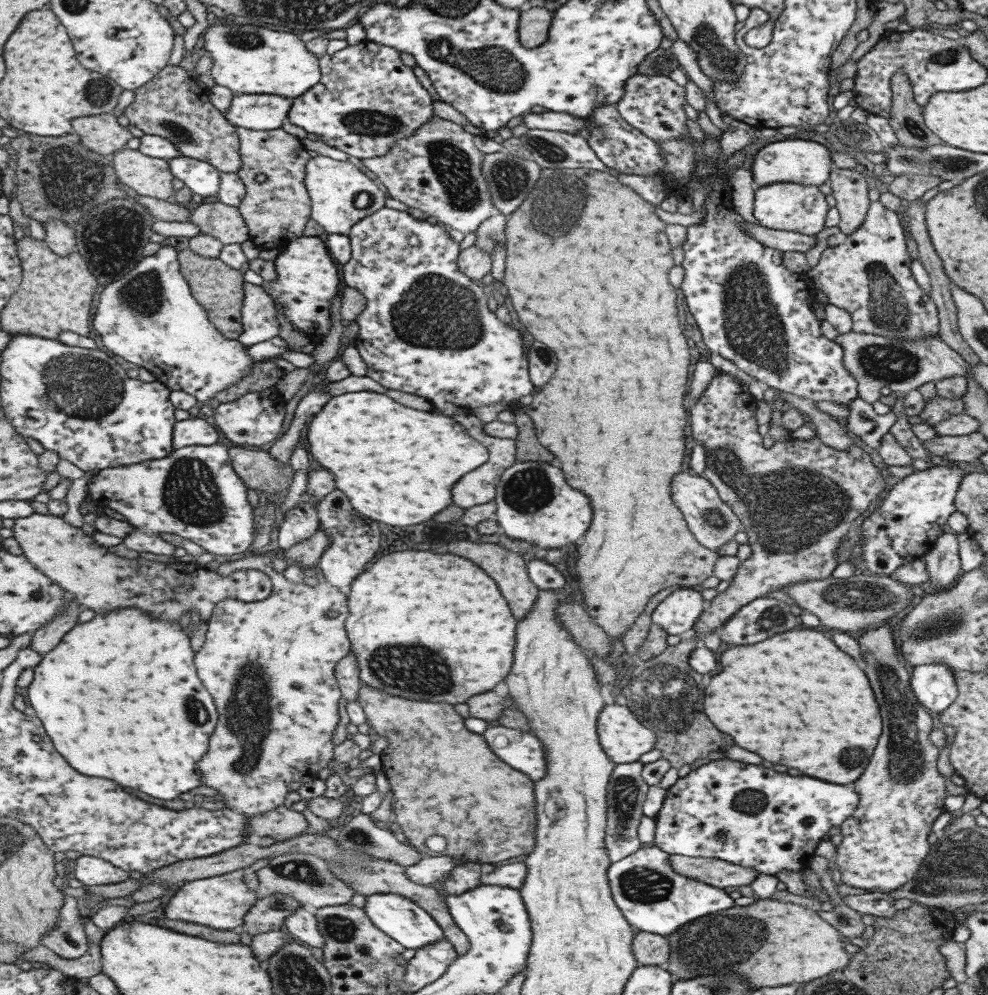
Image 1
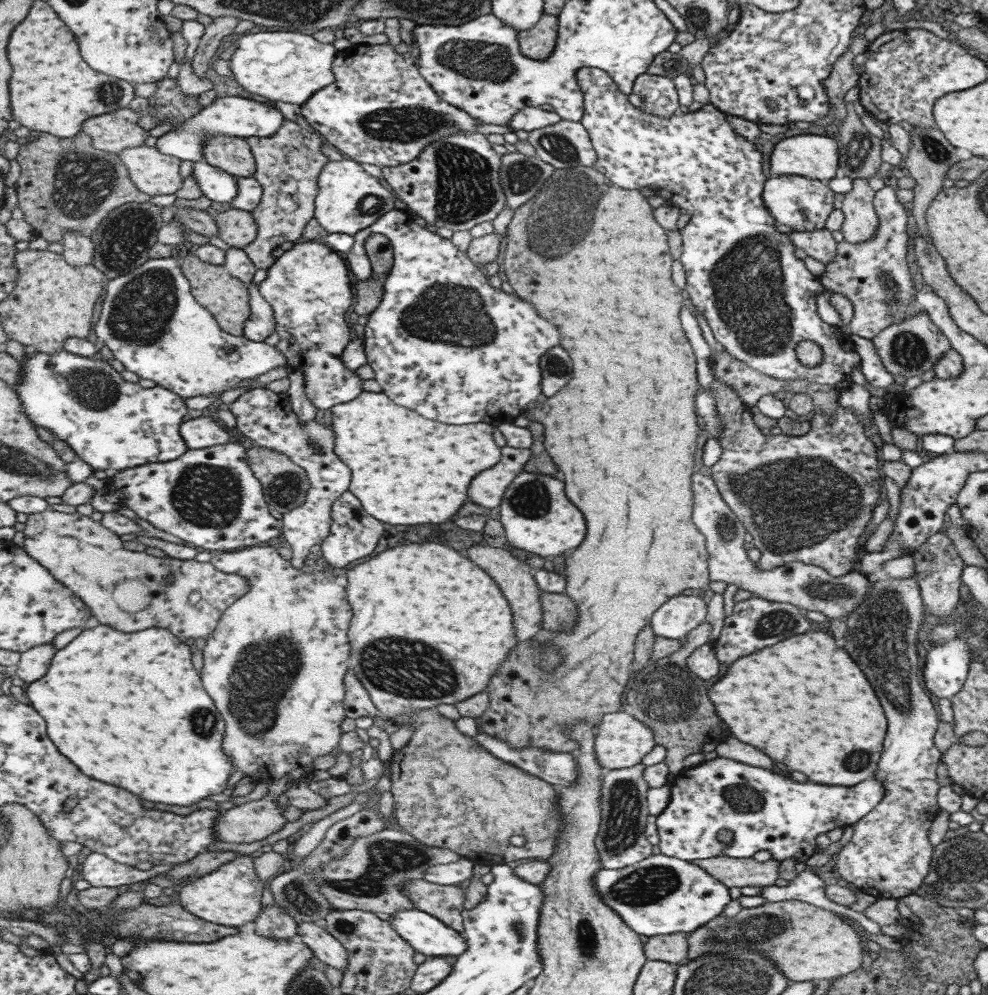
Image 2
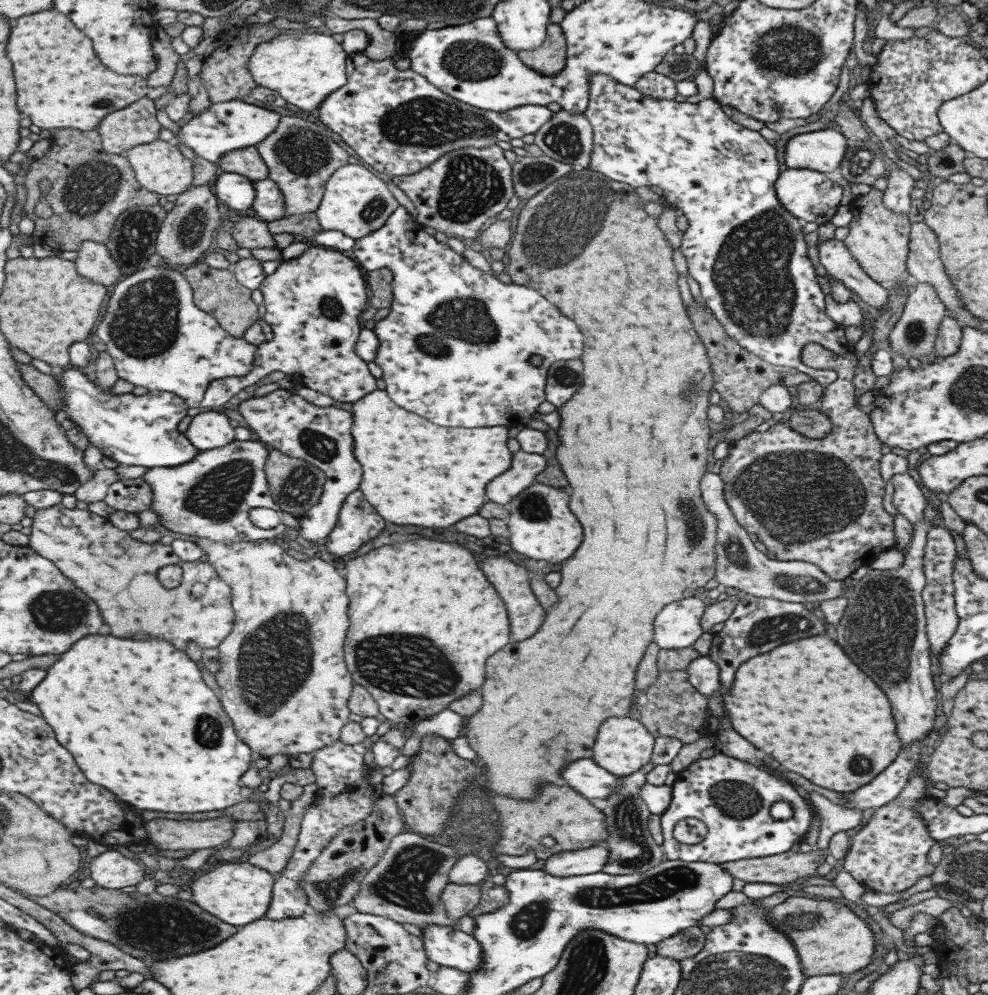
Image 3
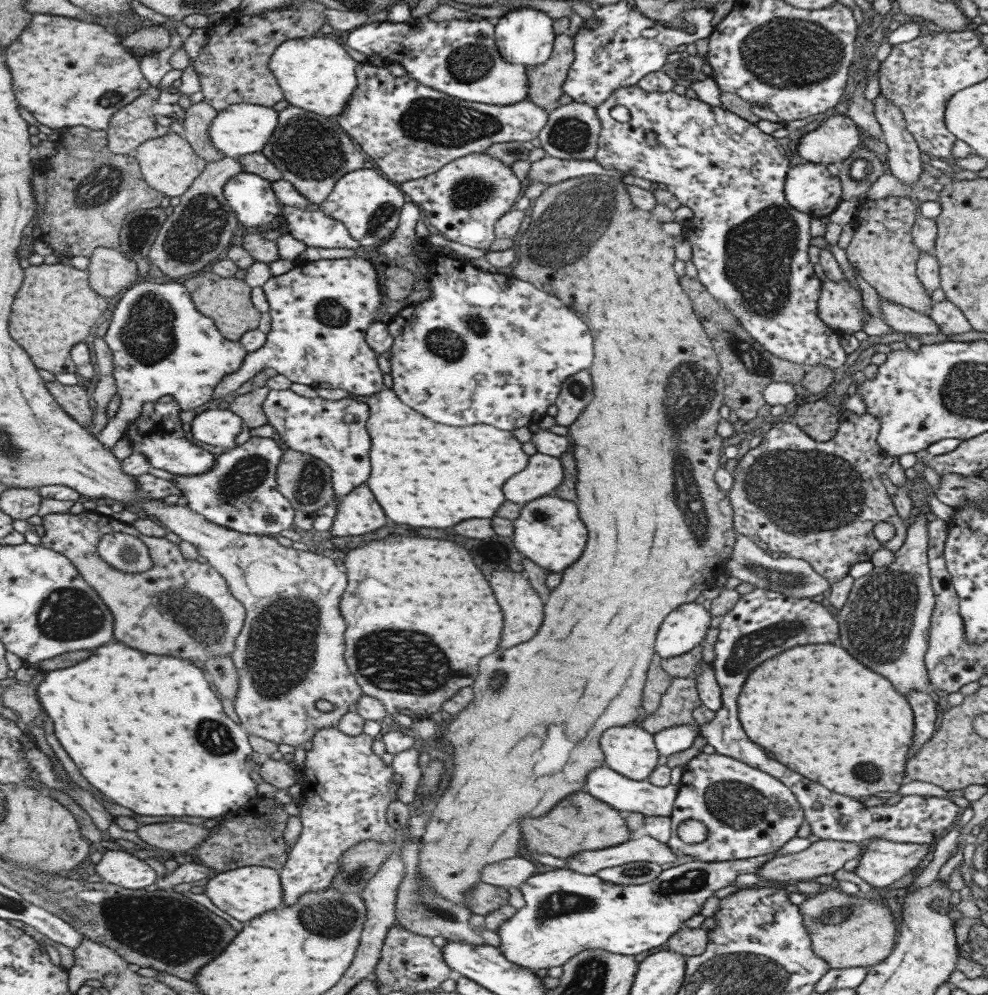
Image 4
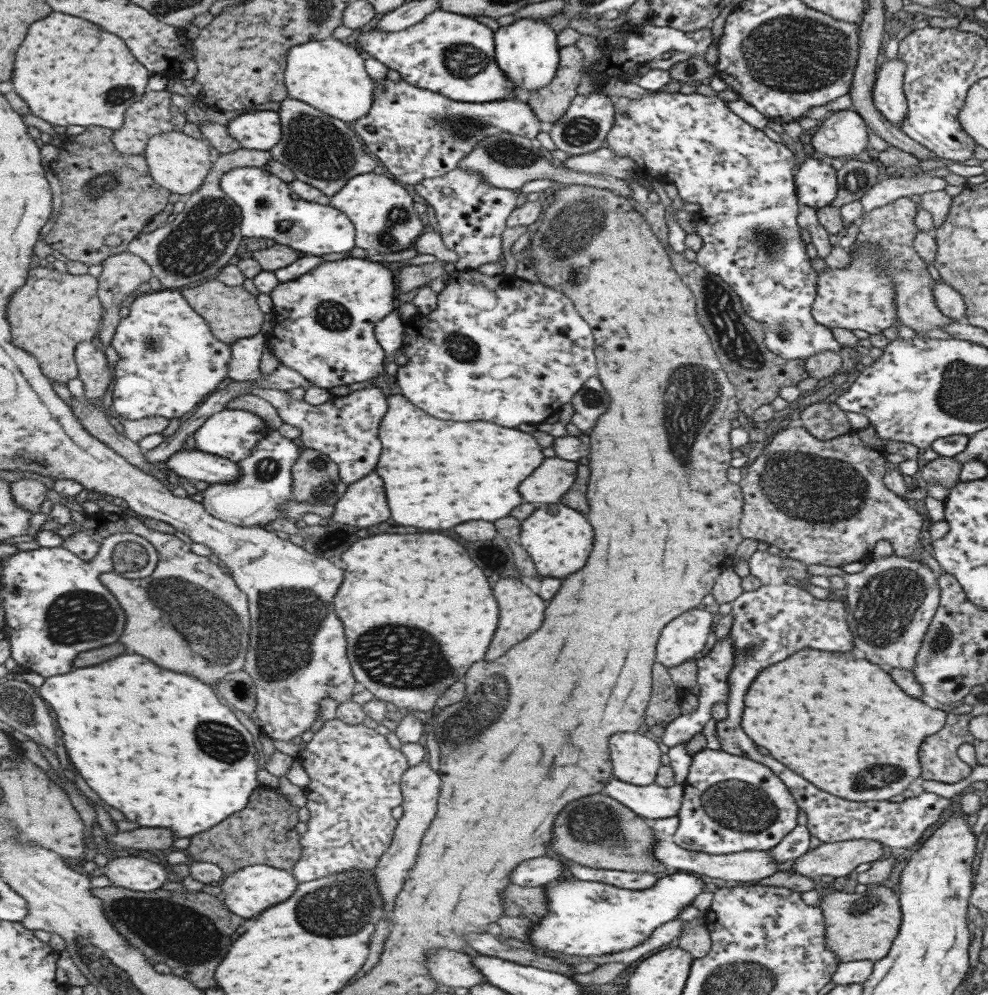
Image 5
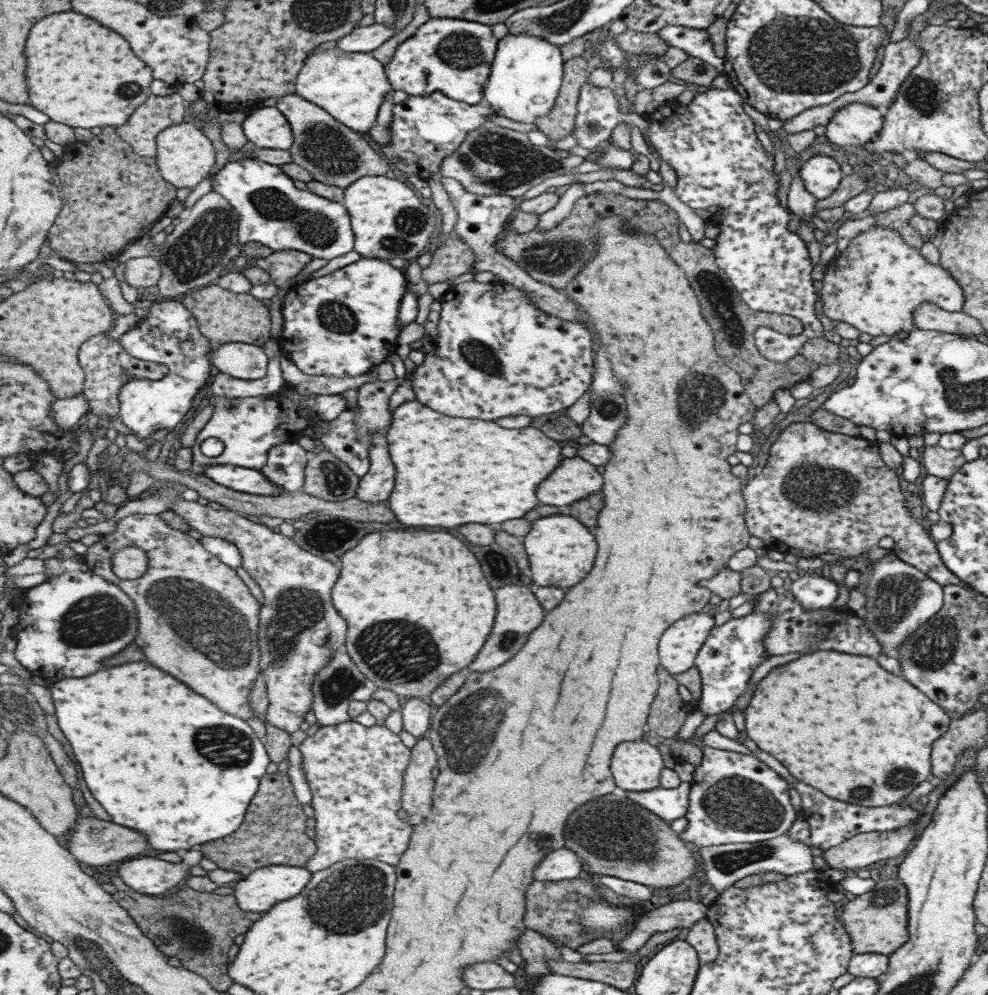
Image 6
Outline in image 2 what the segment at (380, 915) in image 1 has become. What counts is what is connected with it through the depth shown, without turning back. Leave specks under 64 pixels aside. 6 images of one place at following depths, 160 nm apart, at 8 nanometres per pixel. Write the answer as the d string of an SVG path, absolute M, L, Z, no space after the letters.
M405 909L390 914L389 924L414 952L426 957L455 959L467 948L462 934L417 909Z

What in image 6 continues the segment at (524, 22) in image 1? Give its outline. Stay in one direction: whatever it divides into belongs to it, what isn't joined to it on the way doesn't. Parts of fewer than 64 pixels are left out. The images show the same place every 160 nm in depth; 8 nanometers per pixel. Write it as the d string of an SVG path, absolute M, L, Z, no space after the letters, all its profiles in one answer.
M584 55L563 61L562 65L562 81L552 109L534 120L536 128L549 139L548 144L572 133L578 94L589 74Z

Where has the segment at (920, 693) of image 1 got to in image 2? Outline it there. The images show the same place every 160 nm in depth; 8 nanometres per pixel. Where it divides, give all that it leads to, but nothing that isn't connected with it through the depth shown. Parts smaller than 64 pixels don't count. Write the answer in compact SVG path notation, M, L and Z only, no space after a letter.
M952 638L941 645L931 646L925 654L921 677L925 691L937 699L950 700L961 689L972 663L966 640Z

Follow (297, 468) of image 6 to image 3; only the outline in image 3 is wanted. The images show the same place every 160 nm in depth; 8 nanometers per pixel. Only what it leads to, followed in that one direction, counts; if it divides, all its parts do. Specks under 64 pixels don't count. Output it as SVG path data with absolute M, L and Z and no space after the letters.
M251 438L245 441L232 440L219 448L200 451L189 463L177 467L151 467L144 475L152 492L148 506L157 514L157 527L195 538L208 538L213 542L241 542L274 540L285 526L263 530L253 526L248 514L252 508L277 510L264 475L264 464L269 449Z

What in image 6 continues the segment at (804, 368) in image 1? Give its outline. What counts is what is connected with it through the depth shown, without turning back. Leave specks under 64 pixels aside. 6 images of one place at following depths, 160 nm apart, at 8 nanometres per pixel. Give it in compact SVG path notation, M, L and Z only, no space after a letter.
M713 87L701 89L697 92L694 97L687 104L681 104L678 101L671 100L670 102L665 102L665 104L658 106L653 112L645 113L645 119L647 121L647 130L642 133L642 138L647 146L653 148L659 154L659 158L666 162L674 170L675 175L675 196L690 209L707 209L710 206L718 206L719 212L715 212L712 217L712 224L719 229L717 237L715 240L715 246L711 249L713 252L713 257L715 257L715 264L723 271L726 277L728 277L729 282L734 286L737 294L741 297L741 300L748 306L750 310L763 313L774 313L779 315L786 315L800 322L801 330L795 335L783 335L779 332L770 331L758 331L754 333L754 343L757 350L764 356L767 360L773 362L782 362L793 358L795 354L800 354L801 347L808 340L817 338L819 336L823 337L823 328L814 316L813 304L817 300L817 294L815 293L815 288L811 283L811 277L809 277L809 272L811 272L811 260L809 260L807 248L805 244L799 239L799 236L795 232L787 231L787 223L792 218L785 208L779 206L777 201L777 191L779 190L779 173L773 172L773 157L771 155L766 155L764 146L761 146L755 133L753 132L753 121L751 118L745 114L743 109L741 109L741 103L743 99L733 90L733 89L715 89Z

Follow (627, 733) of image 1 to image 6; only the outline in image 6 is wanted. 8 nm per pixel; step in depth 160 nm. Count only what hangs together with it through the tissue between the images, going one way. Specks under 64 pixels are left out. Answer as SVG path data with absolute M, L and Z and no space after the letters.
M647 741L617 744L611 756L611 774L618 792L645 792L660 786L661 753Z

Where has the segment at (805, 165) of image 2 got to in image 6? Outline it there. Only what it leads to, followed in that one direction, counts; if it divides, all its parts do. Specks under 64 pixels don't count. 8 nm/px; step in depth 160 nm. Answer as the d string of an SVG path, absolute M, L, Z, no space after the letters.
M853 102L839 107L824 126L825 141L849 151L875 138L882 119L875 107Z

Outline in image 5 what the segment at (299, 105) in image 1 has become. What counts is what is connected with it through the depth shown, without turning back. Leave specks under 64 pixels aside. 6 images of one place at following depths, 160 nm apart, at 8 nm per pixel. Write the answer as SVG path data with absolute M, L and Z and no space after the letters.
M383 79L380 91L375 91L375 86L378 86L375 81L372 81L372 86L372 101L367 114L351 122L349 127L360 138L365 150L385 166L385 170L393 176L393 180L406 187L415 186L421 180L445 175L488 136L508 132L531 140L545 127L537 120L529 105L519 99L495 100L488 103L458 103L436 92L407 84L403 79L398 82Z

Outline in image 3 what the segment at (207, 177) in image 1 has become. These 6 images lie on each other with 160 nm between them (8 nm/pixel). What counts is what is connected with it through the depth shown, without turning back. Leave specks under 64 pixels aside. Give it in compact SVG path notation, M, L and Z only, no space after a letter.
M219 172L212 182L212 192L222 206L241 212L253 208L253 181L232 172Z

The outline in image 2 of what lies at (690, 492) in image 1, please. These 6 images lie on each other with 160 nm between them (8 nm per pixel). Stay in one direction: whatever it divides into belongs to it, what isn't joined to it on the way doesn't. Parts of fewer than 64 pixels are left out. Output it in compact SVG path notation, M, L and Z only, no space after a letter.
M693 473L690 478L692 498L692 523L704 536L704 545L708 554L708 575L711 582L719 580L734 584L739 590L748 590L755 597L778 603L792 604L803 610L821 612L828 620L846 616L858 607L864 599L870 583L866 575L859 572L847 572L843 576L832 577L825 570L811 564L789 562L771 569L756 568L743 549L743 535L746 531L733 511L722 501L713 479L709 476Z

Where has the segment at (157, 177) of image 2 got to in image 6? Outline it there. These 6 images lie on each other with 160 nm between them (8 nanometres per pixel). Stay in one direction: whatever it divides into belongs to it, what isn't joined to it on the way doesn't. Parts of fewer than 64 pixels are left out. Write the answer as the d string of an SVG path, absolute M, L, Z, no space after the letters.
M193 123L176 124L164 128L157 136L157 161L161 178L168 181L173 187L193 189L211 170L214 163L214 152L211 141L205 137Z

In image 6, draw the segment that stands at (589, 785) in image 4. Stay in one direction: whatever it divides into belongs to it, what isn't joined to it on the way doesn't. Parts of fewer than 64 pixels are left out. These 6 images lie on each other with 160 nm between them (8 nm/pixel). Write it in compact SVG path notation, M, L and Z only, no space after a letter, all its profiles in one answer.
M680 782L676 788L653 788L645 792L618 792L624 798L652 812L659 818L670 821L684 816L689 808L690 782Z

